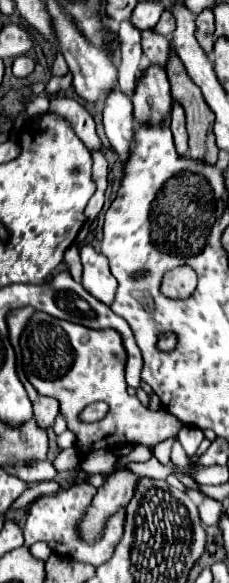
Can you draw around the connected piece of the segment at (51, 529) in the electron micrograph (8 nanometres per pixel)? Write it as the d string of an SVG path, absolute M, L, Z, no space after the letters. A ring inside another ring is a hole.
M87 482L85 484L79 484L79 486L69 486L69 488L63 488L59 490L57 494L49 494L49 496L41 496L37 498L31 508L29 508L29 516L27 516L27 522L25 522L25 544L35 544L35 542L45 542L55 554L61 554L61 556L69 556L69 558L75 558L79 562L87 562L87 564L93 564L93 566L101 566L109 560L109 556L113 556L121 536L123 536L123 526L125 526L125 508L121 508L119 512L115 512L109 522L105 524L103 528L103 534L97 542L93 544L87 544L79 534L77 534L77 526L81 522L81 518L85 516L93 496L95 496L95 488L89 486Z

